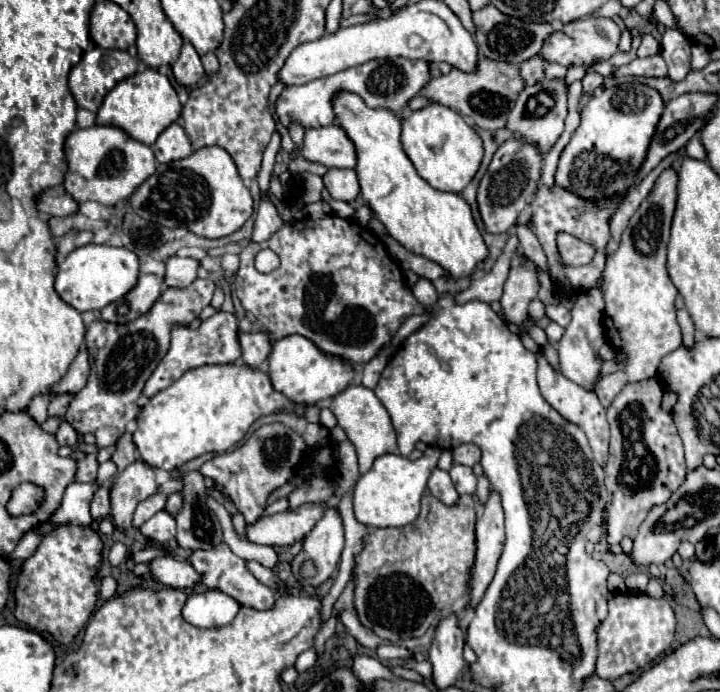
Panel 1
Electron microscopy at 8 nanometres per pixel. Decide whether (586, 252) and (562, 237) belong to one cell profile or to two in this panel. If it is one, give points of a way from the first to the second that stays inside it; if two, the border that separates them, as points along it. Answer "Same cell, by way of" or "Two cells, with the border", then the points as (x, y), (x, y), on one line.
Same cell, by way of (575, 244)

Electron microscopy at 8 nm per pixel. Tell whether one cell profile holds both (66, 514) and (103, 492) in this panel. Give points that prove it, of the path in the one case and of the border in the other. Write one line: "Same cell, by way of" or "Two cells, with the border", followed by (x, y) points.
Two cells, with the border (95, 522), (94, 518), (91, 516), (90, 513), (90, 505), (94, 493), (97, 490), (99, 490), (101, 486)

